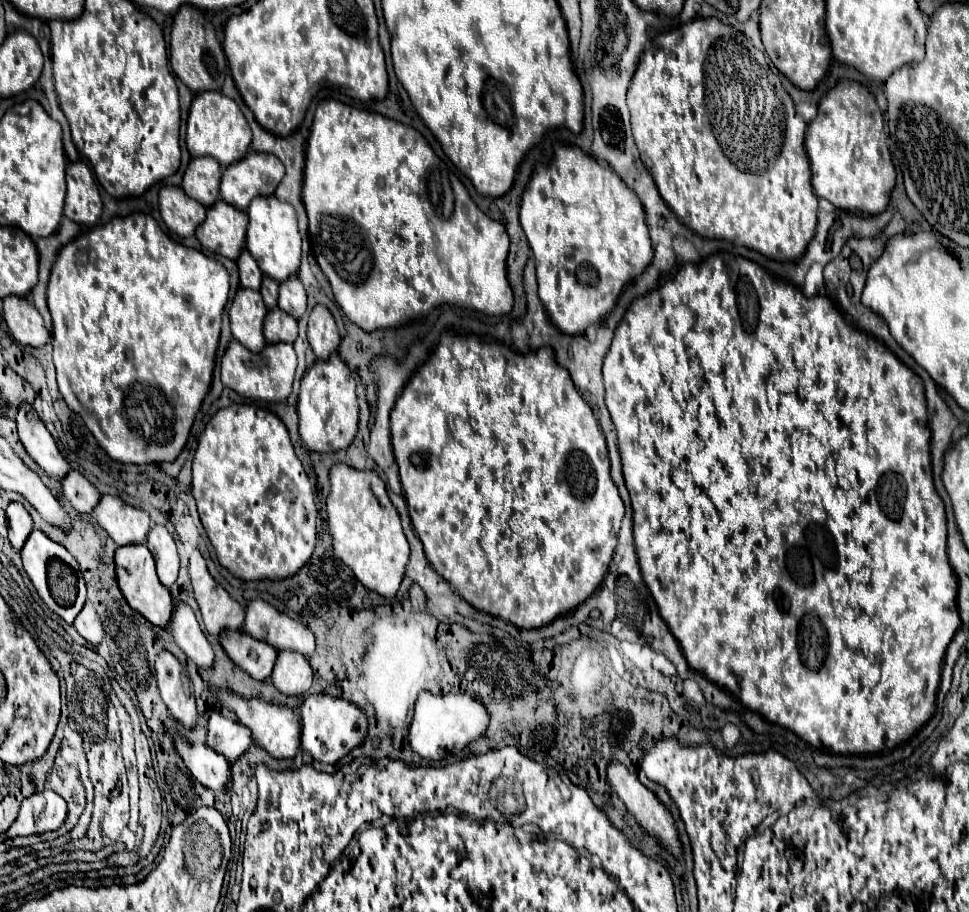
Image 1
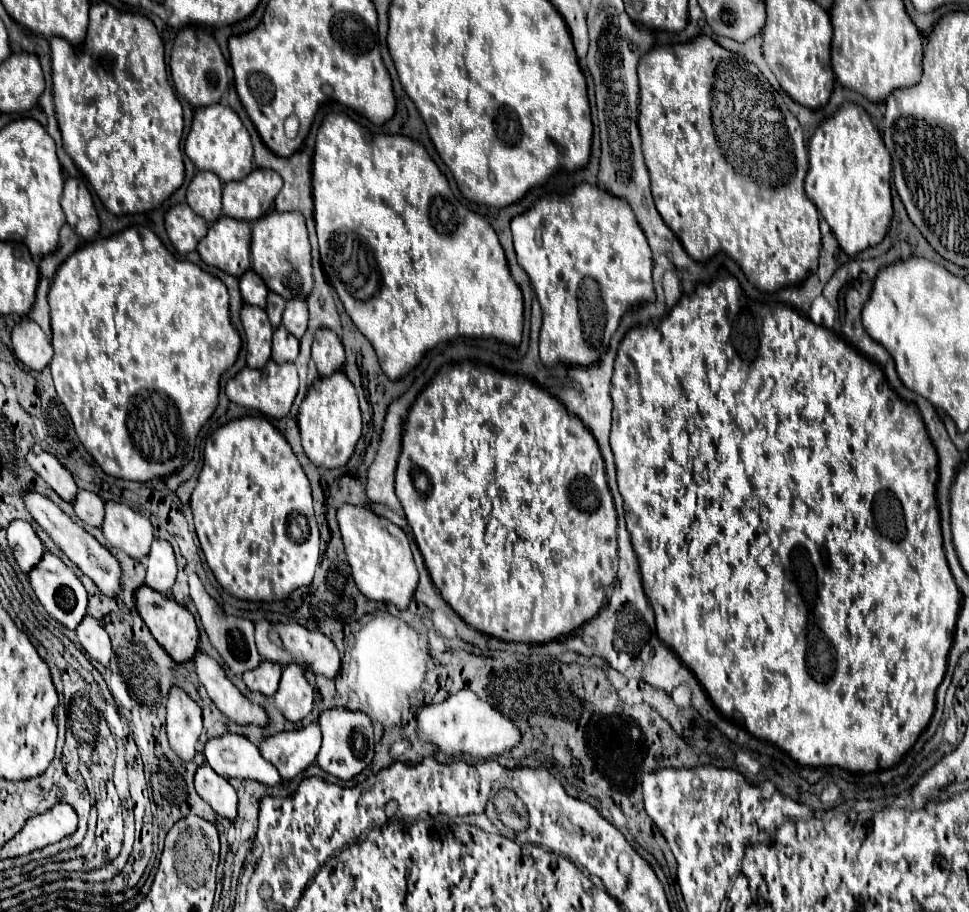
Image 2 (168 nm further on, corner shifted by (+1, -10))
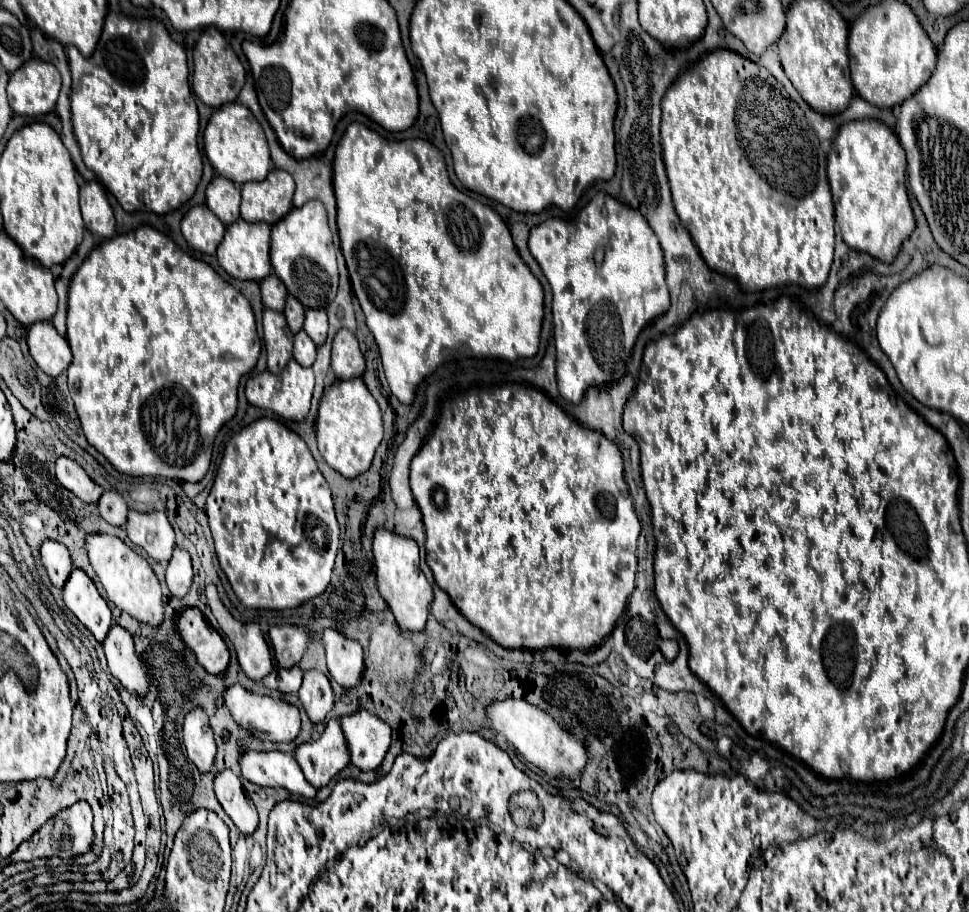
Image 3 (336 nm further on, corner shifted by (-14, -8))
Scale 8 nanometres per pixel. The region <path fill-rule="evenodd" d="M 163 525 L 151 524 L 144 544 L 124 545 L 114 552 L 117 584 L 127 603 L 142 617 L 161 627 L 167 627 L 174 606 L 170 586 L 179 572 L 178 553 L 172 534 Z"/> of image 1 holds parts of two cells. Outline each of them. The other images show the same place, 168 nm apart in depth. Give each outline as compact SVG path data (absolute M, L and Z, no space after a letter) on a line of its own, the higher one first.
M151 524L144 545L155 560L157 578L163 586L174 585L179 572L181 553L178 553L172 534L163 525Z
M144 544L124 545L114 552L117 584L127 603L142 617L161 627L167 627L174 606L170 588L157 578L155 560Z

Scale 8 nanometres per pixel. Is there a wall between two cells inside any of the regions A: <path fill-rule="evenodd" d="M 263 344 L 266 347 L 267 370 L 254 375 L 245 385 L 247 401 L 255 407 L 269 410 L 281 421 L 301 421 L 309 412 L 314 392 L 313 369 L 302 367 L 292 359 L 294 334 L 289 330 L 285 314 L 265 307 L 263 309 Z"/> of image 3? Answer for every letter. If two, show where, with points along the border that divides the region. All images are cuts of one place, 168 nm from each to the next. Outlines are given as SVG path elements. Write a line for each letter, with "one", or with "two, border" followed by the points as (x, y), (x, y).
A: two, border (291, 357), (277, 373), (267, 370)

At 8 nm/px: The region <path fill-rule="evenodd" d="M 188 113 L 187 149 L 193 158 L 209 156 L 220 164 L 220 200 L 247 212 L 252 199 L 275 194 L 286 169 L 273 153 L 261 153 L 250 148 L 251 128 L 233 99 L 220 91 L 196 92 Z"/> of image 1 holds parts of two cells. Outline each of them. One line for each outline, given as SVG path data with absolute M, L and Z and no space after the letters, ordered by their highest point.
M220 91L196 92L189 107L187 117L187 149L193 156L215 158L221 168L243 159L250 151L252 132L243 112L233 99Z
M250 149L243 159L238 159L235 163L228 165L228 167L222 168L220 200L247 212L252 199L257 196L267 197L275 194L285 172L286 169L282 161L273 153L261 153Z

